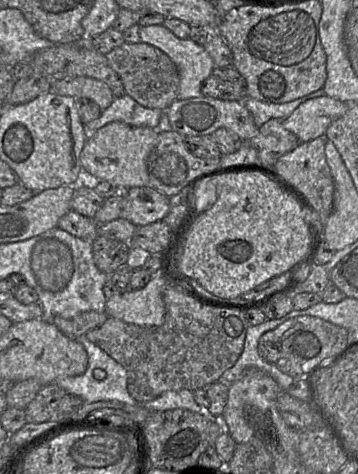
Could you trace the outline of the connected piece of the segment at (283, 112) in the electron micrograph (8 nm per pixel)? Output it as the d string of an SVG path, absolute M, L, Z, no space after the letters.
M323 88L287 103L267 103L248 97L244 101L244 106L250 112L254 123L259 128L273 118L286 119L301 103L320 96L326 96Z

